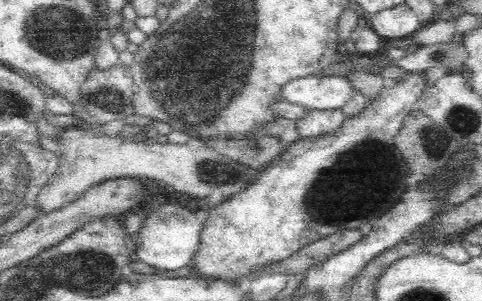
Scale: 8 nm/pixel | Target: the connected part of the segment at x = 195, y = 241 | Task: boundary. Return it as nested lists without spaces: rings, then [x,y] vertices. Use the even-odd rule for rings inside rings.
[[[162,204],[160,208],[149,211],[143,216],[141,228],[137,232],[138,246],[137,260],[142,260],[156,270],[178,270],[182,266],[191,264],[197,254],[203,223],[196,218],[192,210],[180,204]]]

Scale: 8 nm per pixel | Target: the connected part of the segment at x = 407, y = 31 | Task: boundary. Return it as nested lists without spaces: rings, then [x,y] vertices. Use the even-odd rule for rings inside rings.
[[[405,2],[394,8],[385,8],[368,15],[364,21],[376,31],[384,43],[390,41],[391,38],[410,37],[412,32],[422,27],[418,21],[418,15]]]

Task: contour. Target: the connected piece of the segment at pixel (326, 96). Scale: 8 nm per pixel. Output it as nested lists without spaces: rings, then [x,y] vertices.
[[[303,76],[289,80],[281,90],[281,98],[292,104],[318,111],[341,109],[354,90],[342,76]]]

